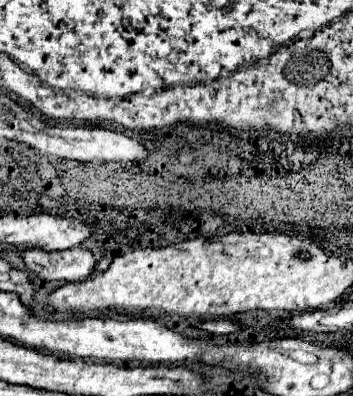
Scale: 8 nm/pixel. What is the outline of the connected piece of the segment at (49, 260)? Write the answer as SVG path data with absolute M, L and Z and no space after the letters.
M82 247L68 251L30 249L22 253L22 259L28 271L38 275L42 281L82 281L96 265L94 255Z

